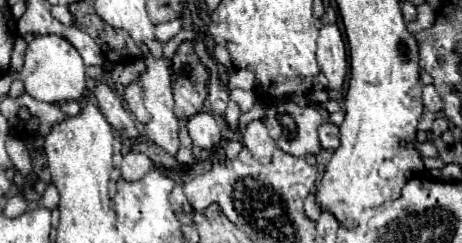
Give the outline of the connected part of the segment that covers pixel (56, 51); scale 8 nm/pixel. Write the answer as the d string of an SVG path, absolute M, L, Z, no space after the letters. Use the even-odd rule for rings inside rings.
M34 36L28 42L26 58L24 58L24 68L16 74L26 86L26 92L40 100L40 102L52 102L52 104L62 104L70 100L80 100L86 90L86 76L84 76L84 62L78 54L78 50L64 40L62 36Z

